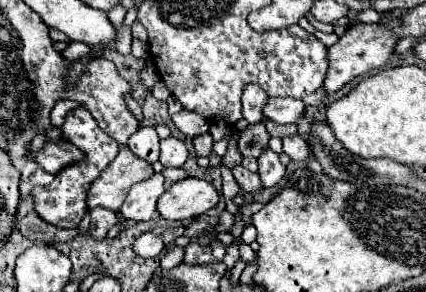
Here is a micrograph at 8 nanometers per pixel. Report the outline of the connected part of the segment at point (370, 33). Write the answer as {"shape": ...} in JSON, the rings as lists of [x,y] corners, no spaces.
{"shape":[[[352,24],[352,26],[348,26],[344,36],[328,50],[330,70],[328,70],[324,88],[328,92],[342,90],[352,78],[368,74],[370,70],[378,70],[378,68],[388,66],[390,58],[396,52],[394,48],[396,48],[398,40],[400,40],[400,36],[396,36],[396,32],[392,28],[382,26],[382,24]]]}

